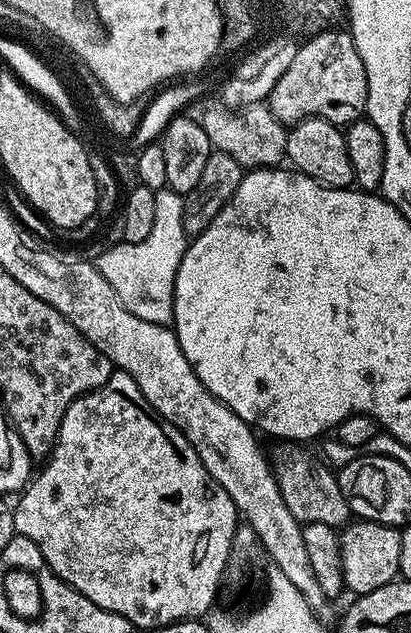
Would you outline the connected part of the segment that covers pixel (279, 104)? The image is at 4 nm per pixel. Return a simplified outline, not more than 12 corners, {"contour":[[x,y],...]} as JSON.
{"contour":[[348,30],[298,46],[267,106],[281,123],[362,118],[367,73]]}

